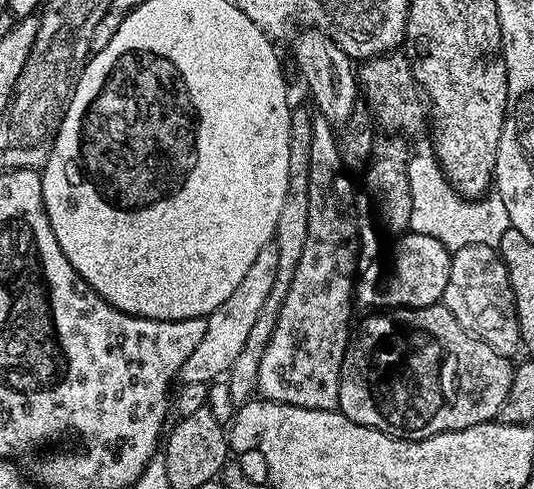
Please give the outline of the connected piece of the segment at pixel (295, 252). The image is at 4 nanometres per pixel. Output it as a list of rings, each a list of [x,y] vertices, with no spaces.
[[[299,105],[293,106],[290,117],[290,177],[284,182],[286,197],[282,201],[282,209],[276,215],[276,238],[274,245],[278,249],[278,277],[274,281],[274,289],[270,289],[270,297],[266,297],[266,305],[262,305],[262,313],[258,313],[258,321],[254,321],[254,329],[250,329],[250,337],[246,337],[246,345],[242,353],[238,353],[238,361],[234,361],[228,370],[226,381],[230,385],[230,397],[237,405],[248,402],[257,394],[258,365],[262,361],[262,353],[266,349],[274,325],[278,321],[278,313],[282,309],[282,301],[286,297],[286,289],[290,289],[290,281],[294,281],[294,269],[298,269],[298,261],[302,258],[302,249],[306,246],[306,229],[310,229],[310,129],[312,128],[311,110],[307,111]]]

